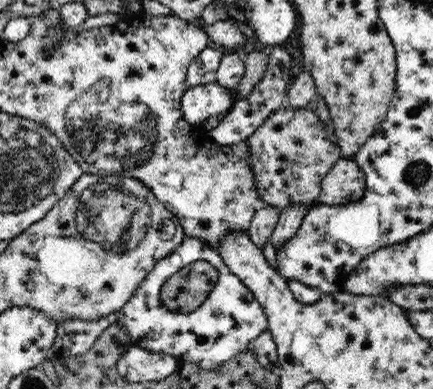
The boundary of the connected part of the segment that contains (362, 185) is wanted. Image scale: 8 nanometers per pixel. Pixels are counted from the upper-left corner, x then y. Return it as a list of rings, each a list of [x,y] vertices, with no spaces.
[[[351,158],[339,159],[322,178],[318,203],[347,205],[363,196],[366,191],[366,176]]]

